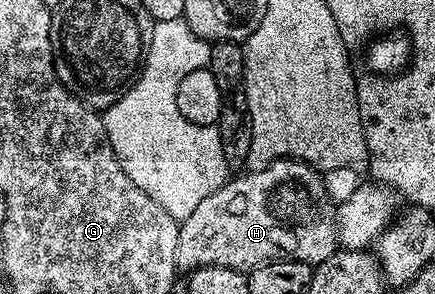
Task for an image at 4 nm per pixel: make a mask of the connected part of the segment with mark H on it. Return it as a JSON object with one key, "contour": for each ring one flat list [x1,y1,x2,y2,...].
{"contour":[[285,159,283,161,270,163,264,169,244,171,241,177,235,177,236,176,233,176,231,179,225,181,221,189,214,191,214,195,206,195,206,199,202,199,202,203,198,203,198,208,195,209,185,221,180,222,178,251,174,251,177,270,191,271,201,269,202,267,230,267,231,269,251,271,257,269,259,265,265,265,268,261,301,261,302,263,315,267,322,264,326,259,330,259,330,255,336,252,338,242,336,239,334,203,328,198,328,192,324,186,321,170,315,169,312,165,308,165,304,161]]}

